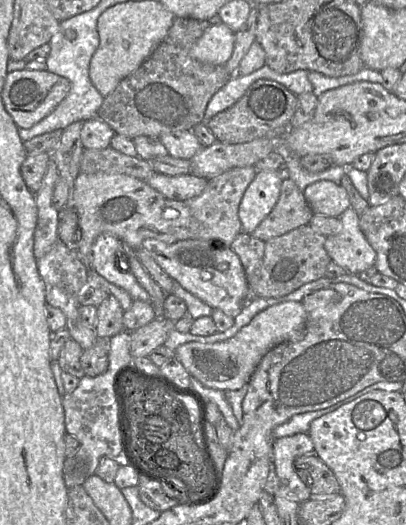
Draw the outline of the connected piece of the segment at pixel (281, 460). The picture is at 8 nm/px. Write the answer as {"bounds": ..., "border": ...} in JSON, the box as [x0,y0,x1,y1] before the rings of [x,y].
{"bounds":[272,433,315,504],"border":[[[307,433],[275,438],[272,443],[272,460],[275,483],[284,486],[299,504],[312,496],[307,486],[299,478],[294,460],[303,455],[315,454],[313,443]]]}

